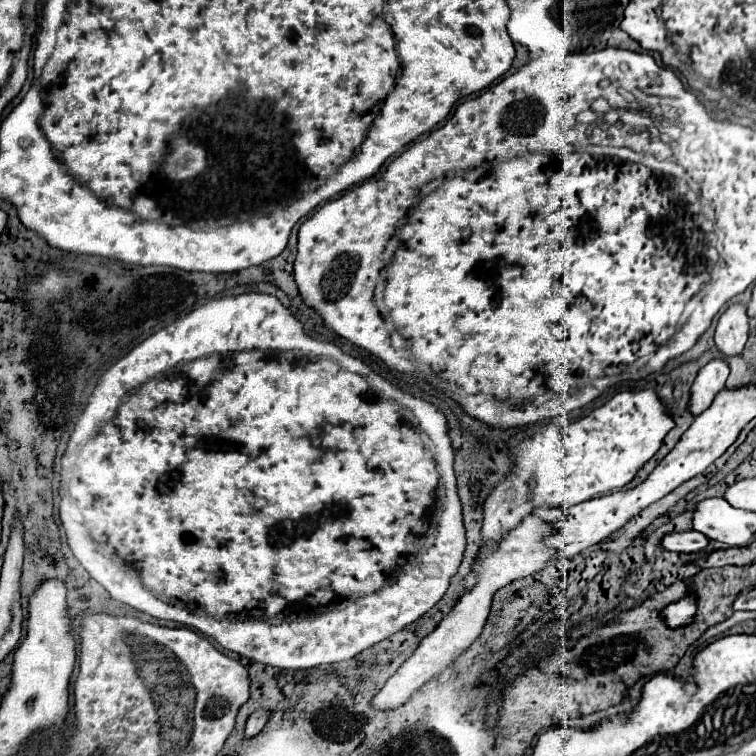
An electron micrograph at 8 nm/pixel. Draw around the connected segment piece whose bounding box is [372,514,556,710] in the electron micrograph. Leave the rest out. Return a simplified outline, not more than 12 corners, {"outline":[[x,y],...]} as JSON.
{"outline":[[528,514],[482,548],[474,588],[374,696],[402,706],[480,636],[492,596],[556,556]]}

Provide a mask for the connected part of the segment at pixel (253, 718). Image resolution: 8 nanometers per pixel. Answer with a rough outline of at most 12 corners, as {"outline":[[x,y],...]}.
{"outline":[[256,710],[246,722],[246,736],[256,736],[268,722],[270,710]]}

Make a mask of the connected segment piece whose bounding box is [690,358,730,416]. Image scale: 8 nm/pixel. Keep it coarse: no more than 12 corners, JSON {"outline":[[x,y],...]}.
{"outline":[[722,358],[700,368],[690,412],[702,414],[724,388],[730,368]]}

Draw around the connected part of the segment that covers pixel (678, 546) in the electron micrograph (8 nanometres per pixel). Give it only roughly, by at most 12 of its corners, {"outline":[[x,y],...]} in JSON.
{"outline":[[670,532],[660,546],[668,552],[692,554],[706,548],[700,532]]}

